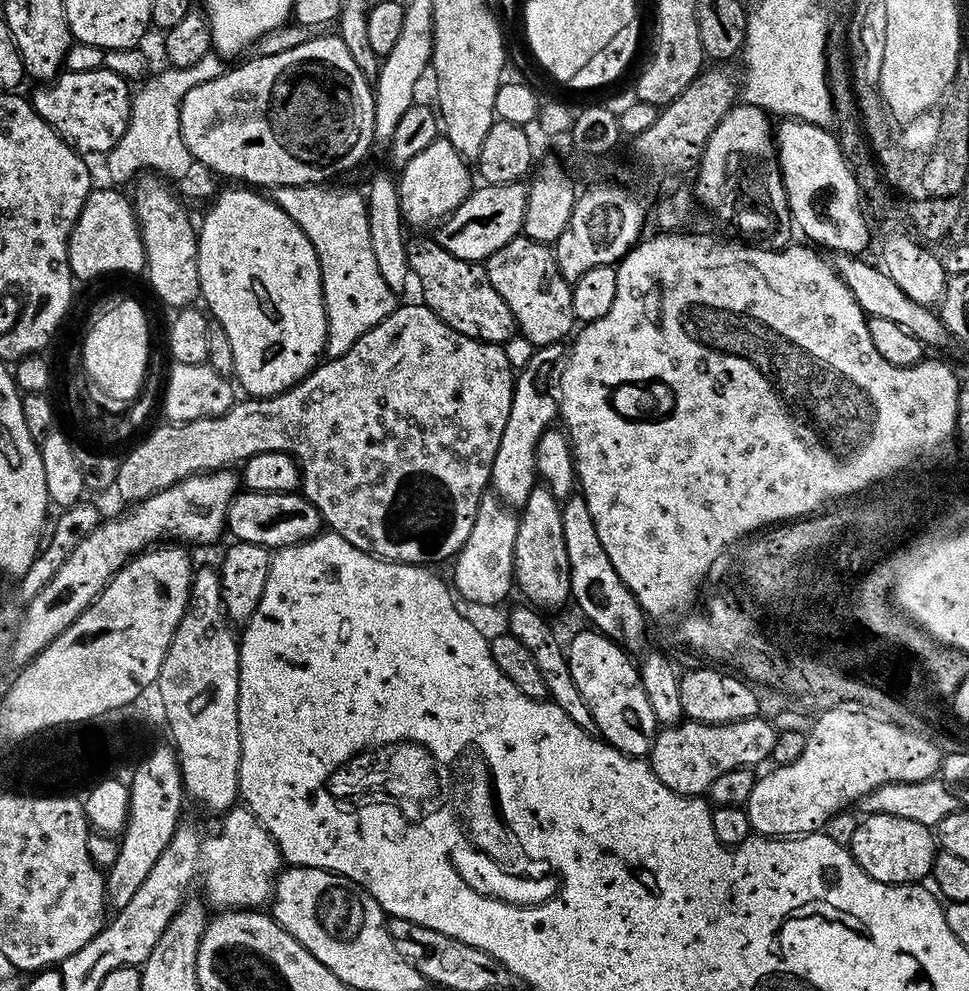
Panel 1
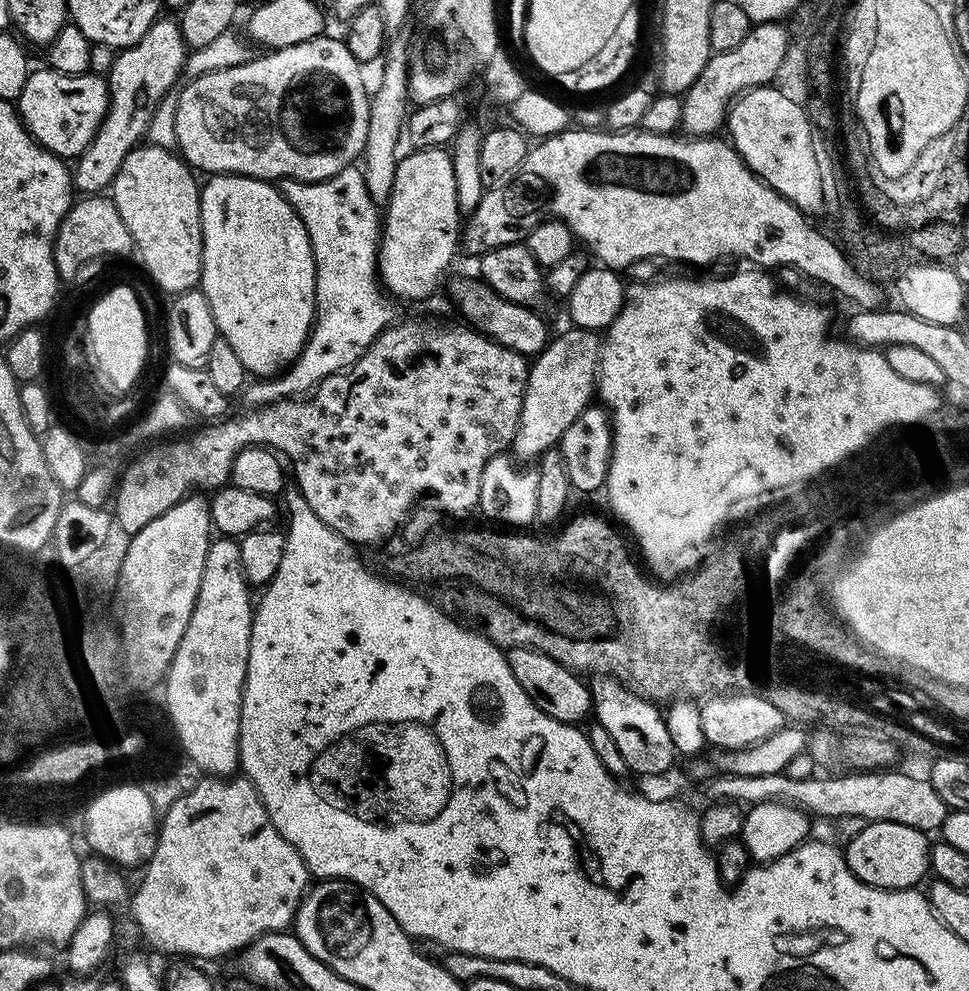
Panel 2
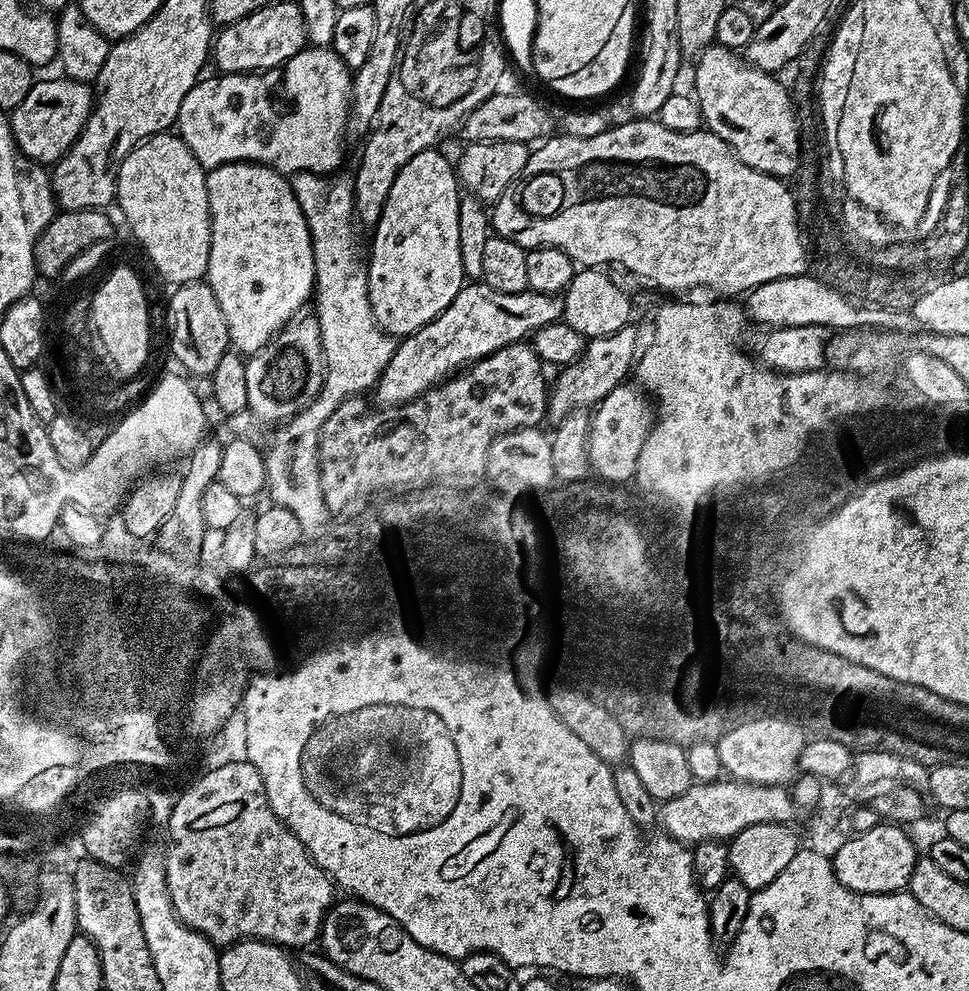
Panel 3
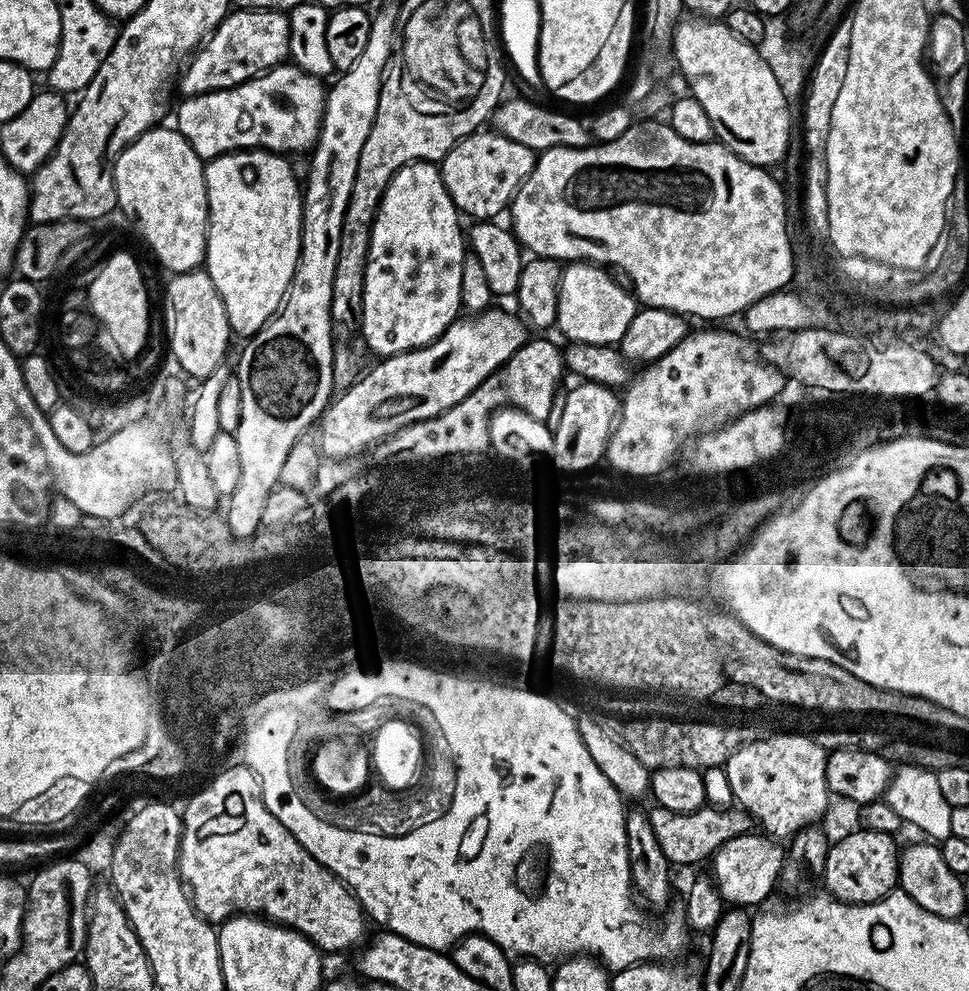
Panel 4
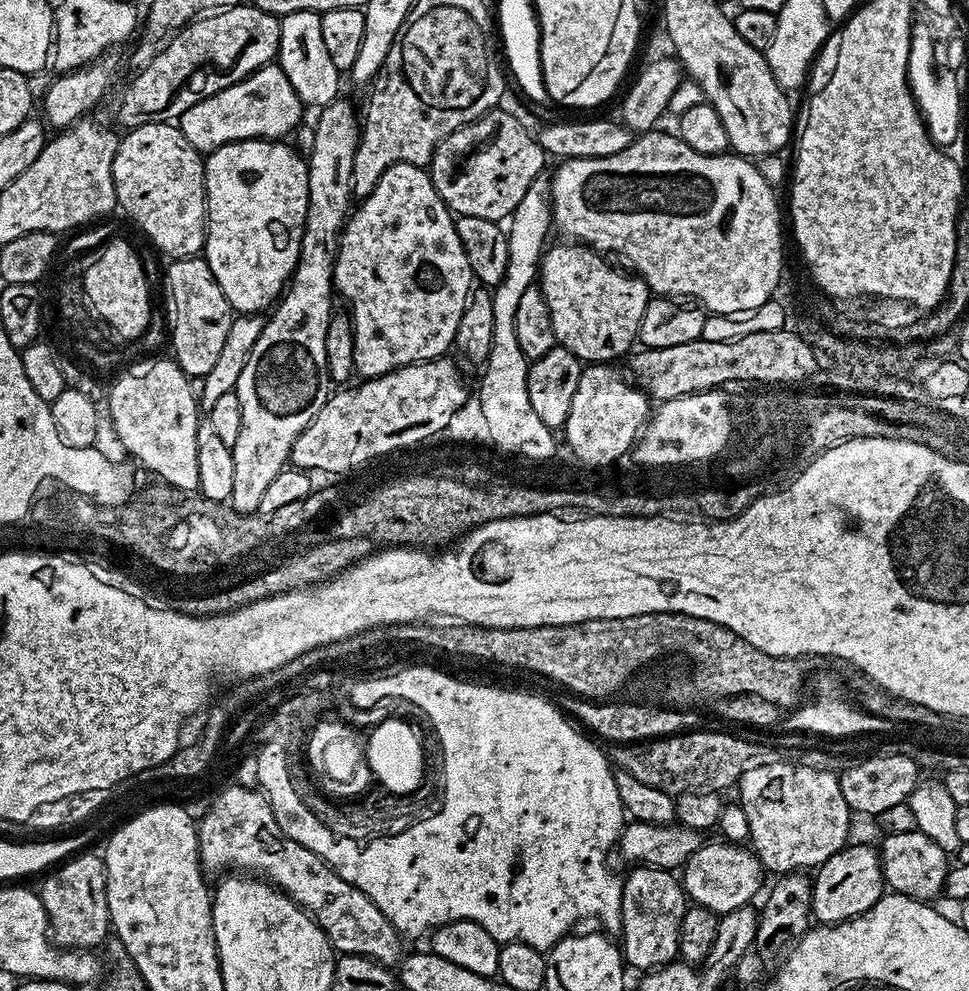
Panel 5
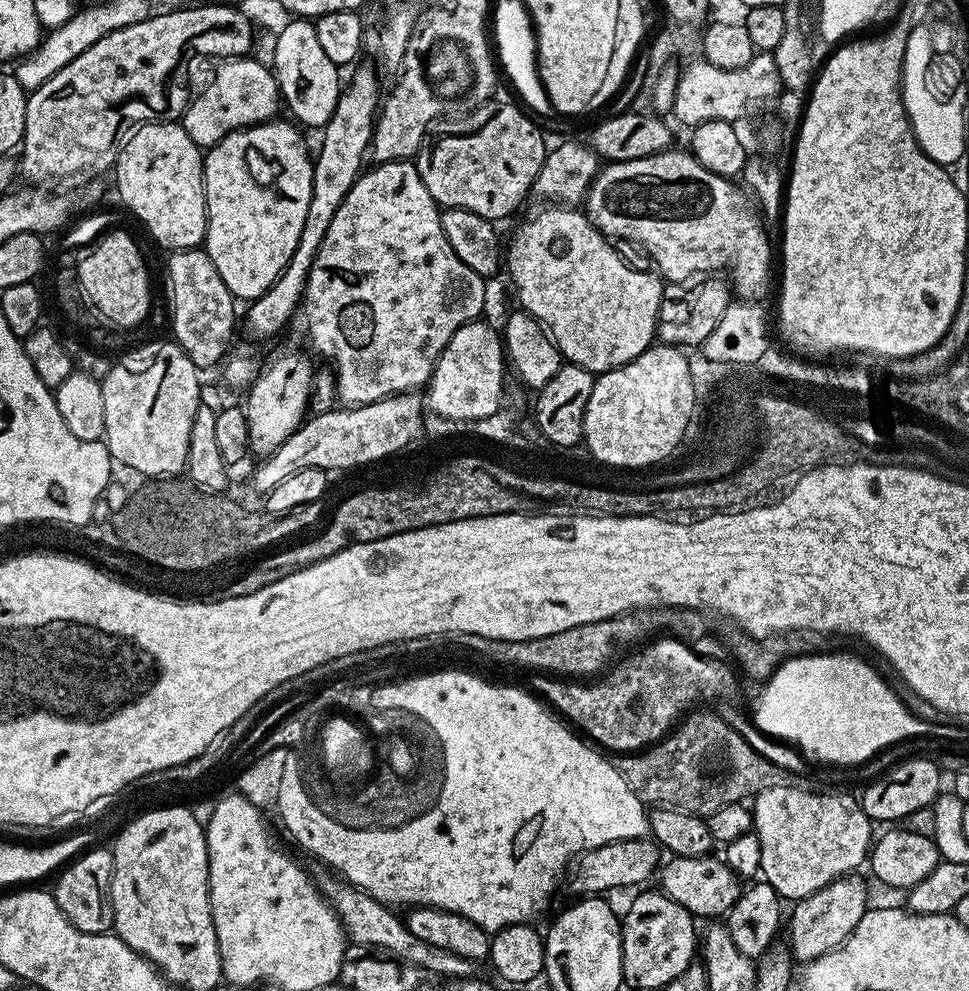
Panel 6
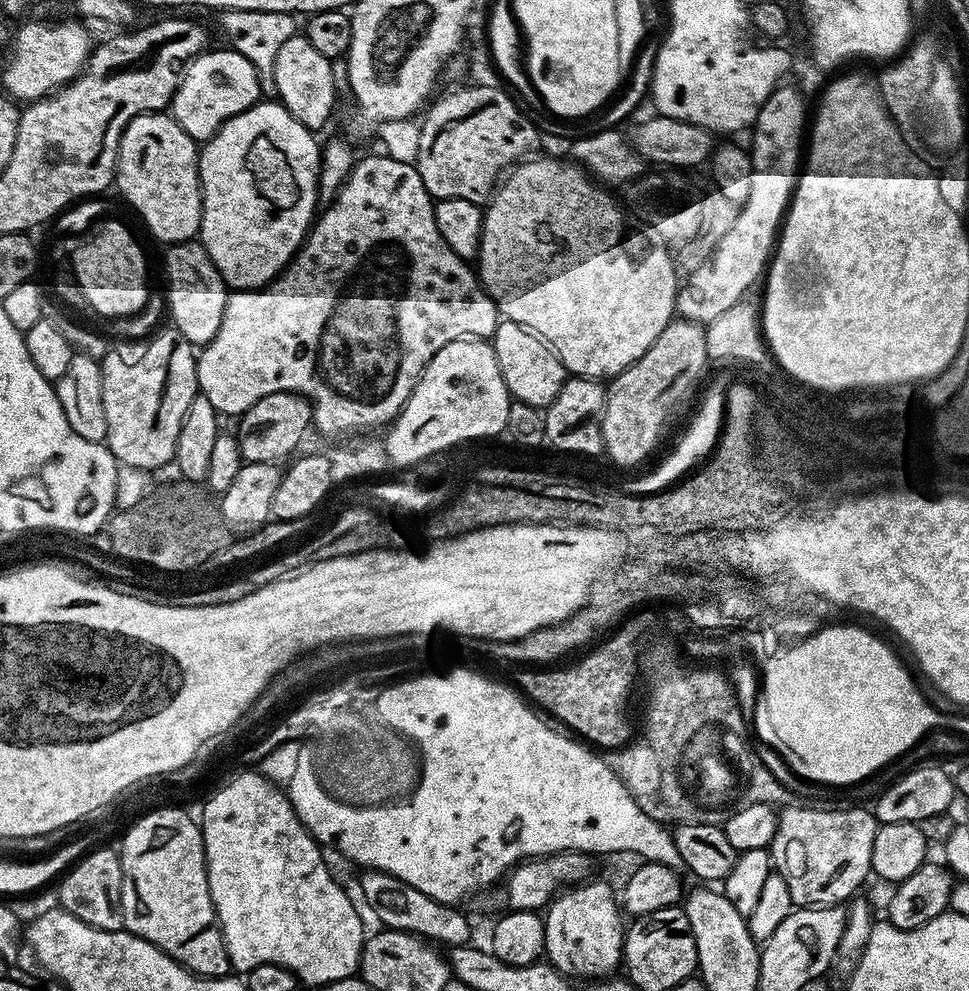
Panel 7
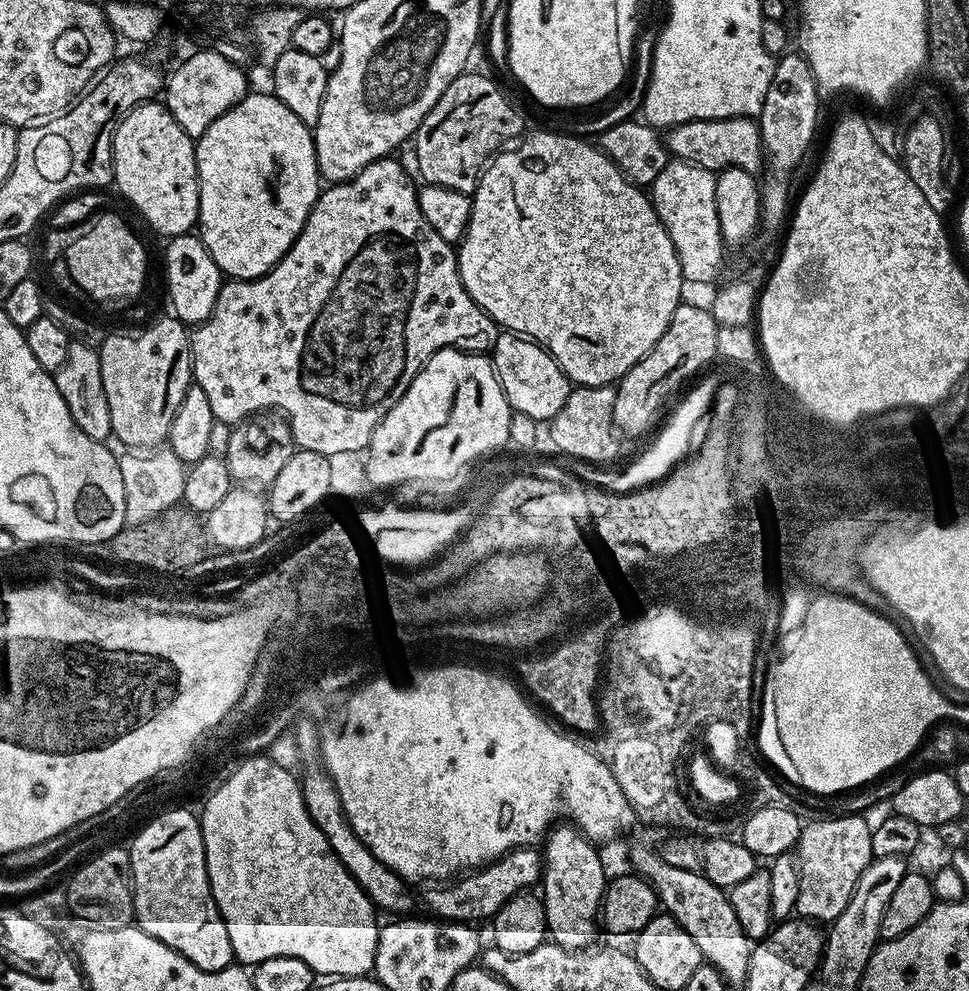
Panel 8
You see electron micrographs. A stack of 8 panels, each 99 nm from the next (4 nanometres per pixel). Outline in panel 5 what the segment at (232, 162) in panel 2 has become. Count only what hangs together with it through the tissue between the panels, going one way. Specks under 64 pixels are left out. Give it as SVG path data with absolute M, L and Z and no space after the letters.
M273 62L221 92L197 100L180 115L178 127L190 146L207 154L234 140L280 140L295 130L303 112L305 105L300 103L294 86L290 86L290 78L286 78L279 63Z

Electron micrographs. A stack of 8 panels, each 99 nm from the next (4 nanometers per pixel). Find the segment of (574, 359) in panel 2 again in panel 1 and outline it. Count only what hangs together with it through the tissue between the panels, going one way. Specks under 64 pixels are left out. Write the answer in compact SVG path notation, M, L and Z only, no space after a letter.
M563 343L536 348L528 360L528 365L521 372L519 369L514 380L510 418L506 418L506 430L502 430L502 442L498 442L498 454L494 454L490 481L491 491L513 510L523 508L526 498L530 498L530 490L538 487L536 447L542 434L553 427L552 419L555 421L558 416L558 400L553 393L552 396L548 393L548 380L544 377L544 371L556 359L559 361L565 352Z

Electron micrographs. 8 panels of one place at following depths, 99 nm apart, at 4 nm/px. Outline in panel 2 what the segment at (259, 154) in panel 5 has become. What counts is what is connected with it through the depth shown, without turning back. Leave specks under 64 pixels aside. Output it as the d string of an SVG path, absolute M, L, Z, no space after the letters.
M216 174L203 181L200 190L200 217L202 218L202 270L200 271L199 287L204 293L206 302L210 302L210 310L214 314L216 331L230 342L234 354L242 361L245 373L256 378L275 377L285 366L293 363L307 343L309 333L313 330L316 319L316 267L312 257L310 238L306 234L306 226L302 226L302 218L286 202L275 183L266 180L255 180L252 176L234 176L231 174Z

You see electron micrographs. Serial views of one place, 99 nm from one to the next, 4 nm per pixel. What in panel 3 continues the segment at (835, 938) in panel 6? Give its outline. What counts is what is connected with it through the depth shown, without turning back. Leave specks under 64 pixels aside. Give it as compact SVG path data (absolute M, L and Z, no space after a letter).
M881 822L874 830L861 836L849 835L836 856L832 857L832 870L838 882L862 894L886 894L907 889L918 859L916 844L899 824Z

